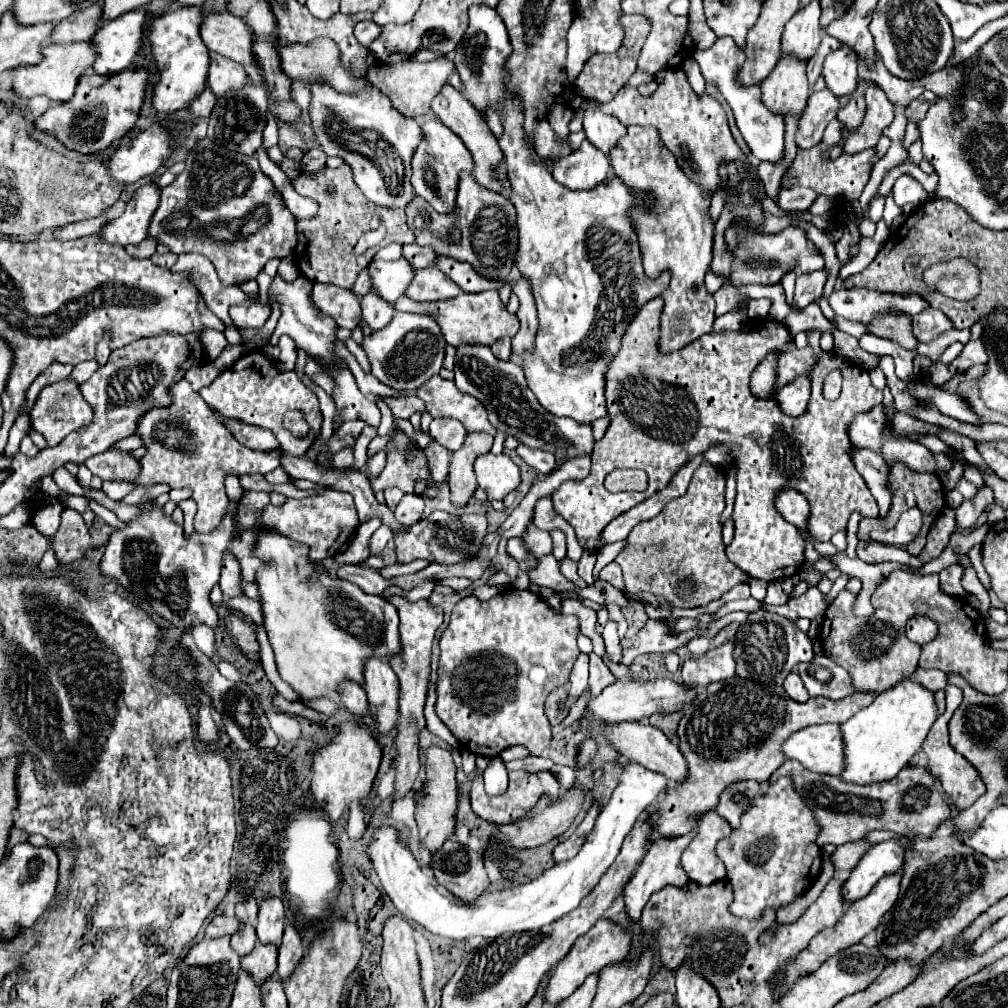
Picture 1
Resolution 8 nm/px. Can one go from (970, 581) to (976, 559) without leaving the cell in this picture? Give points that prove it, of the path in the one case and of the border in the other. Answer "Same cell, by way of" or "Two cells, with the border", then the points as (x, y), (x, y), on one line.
Two cells, with the border (967, 554), (980, 582), (987, 589)

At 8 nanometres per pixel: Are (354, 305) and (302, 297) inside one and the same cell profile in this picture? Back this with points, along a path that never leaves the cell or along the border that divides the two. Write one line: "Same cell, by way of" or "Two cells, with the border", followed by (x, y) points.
Two cells, with the border (314, 283), (312, 294), (314, 304), (325, 315), (332, 316), (339, 327)

